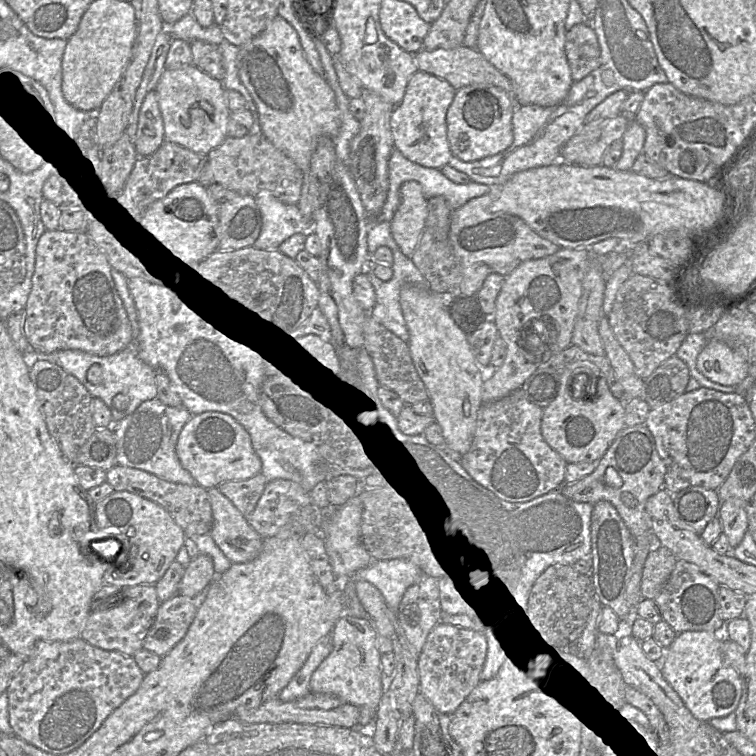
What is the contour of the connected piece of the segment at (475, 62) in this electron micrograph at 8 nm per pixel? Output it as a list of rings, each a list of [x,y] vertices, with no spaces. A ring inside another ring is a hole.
[[[464,46],[435,50],[423,48],[413,55],[418,71],[427,72],[447,81],[455,90],[472,84],[488,84],[503,89],[514,99],[513,85],[510,79],[497,70],[477,49]]]

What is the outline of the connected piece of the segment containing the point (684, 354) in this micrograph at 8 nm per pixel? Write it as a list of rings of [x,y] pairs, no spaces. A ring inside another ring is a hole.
[[[689,333],[681,343],[676,356],[683,360],[691,377],[695,378],[700,386],[714,389],[723,393],[736,393],[737,387],[724,386],[707,379],[696,367],[696,360],[699,353],[708,342],[706,333]]]

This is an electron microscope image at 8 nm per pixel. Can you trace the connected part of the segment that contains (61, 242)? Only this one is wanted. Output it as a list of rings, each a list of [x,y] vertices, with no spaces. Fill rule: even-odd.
[[[46,230],[40,237],[35,255],[31,291],[24,309],[23,331],[31,346],[32,357],[60,350],[79,350],[97,356],[122,351],[132,340],[132,328],[111,277],[111,266],[105,255],[84,231]]]

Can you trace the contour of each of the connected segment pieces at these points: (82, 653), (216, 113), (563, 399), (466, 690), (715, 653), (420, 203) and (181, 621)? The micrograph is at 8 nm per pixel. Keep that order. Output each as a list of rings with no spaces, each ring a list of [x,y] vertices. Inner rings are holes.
[[[82,638],[40,641],[11,680],[7,694],[9,722],[14,735],[52,754],[67,754],[80,747],[109,715],[140,687],[145,674],[132,656],[92,646]]]
[[[190,65],[178,70],[166,69],[155,91],[163,118],[165,140],[208,156],[228,137],[231,112],[227,103],[226,89],[221,81]]]
[[[572,370],[562,373],[555,398],[543,409],[542,437],[566,464],[598,462],[616,435],[625,427],[624,405],[611,393],[603,375],[595,376],[595,380],[591,379],[593,384],[588,396],[575,399],[570,386],[571,377]]]
[[[437,624],[427,637],[418,657],[420,693],[441,713],[452,715],[479,684],[484,664],[490,654],[486,635]]]
[[[678,633],[665,650],[660,669],[664,679],[696,719],[708,722],[713,718],[722,718],[735,712],[742,695],[743,677],[725,661],[722,643],[714,633]]]
[[[416,181],[404,182],[400,189],[400,203],[390,222],[391,234],[400,251],[412,259],[426,228],[428,200]]]
[[[179,594],[162,602],[145,637],[143,648],[160,657],[168,654],[185,637],[198,606],[197,599]]]

